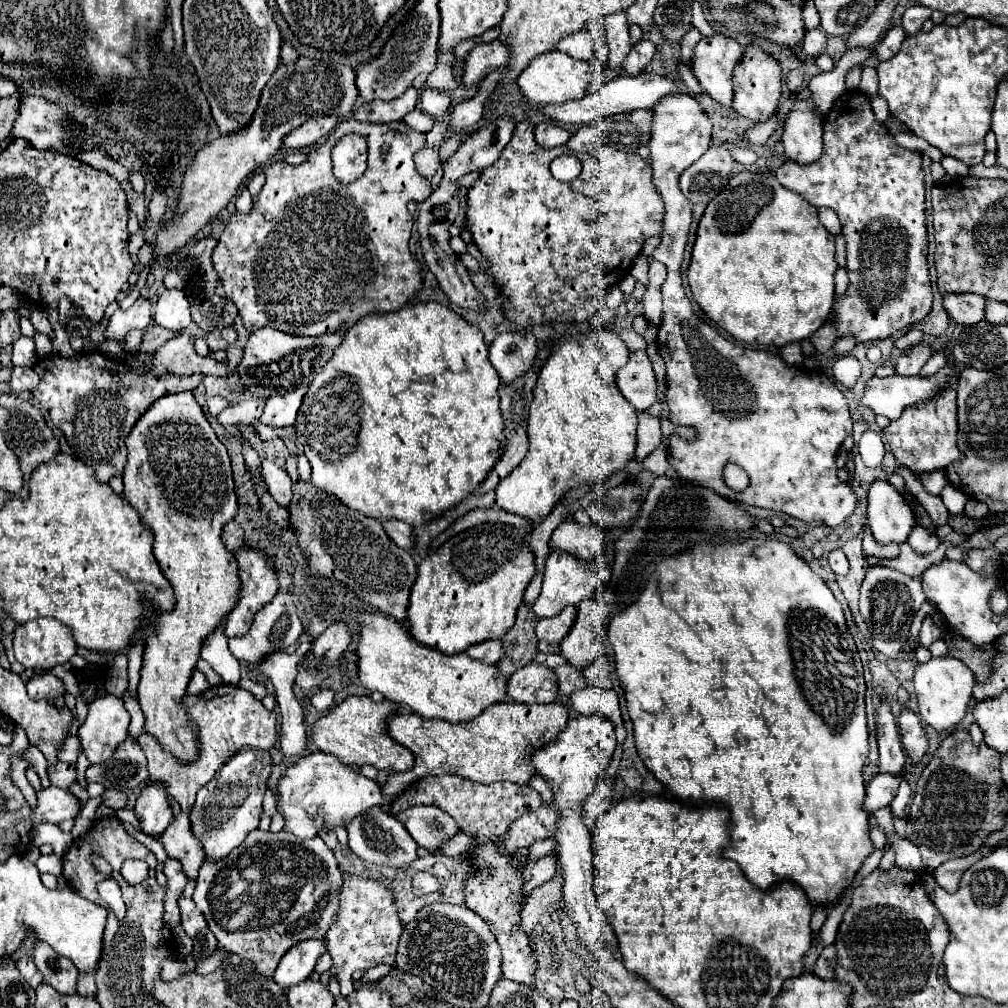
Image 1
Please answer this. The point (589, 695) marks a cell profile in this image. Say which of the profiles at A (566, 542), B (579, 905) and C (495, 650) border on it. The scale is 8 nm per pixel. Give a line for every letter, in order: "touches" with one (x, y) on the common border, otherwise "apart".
A: apart
B: touches (596, 713)
C: apart

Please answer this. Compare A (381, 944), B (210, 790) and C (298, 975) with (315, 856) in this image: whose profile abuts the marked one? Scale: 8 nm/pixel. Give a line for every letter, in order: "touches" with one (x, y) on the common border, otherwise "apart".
A: touches (338, 906)
B: touches (232, 850)
C: touches (293, 947)

